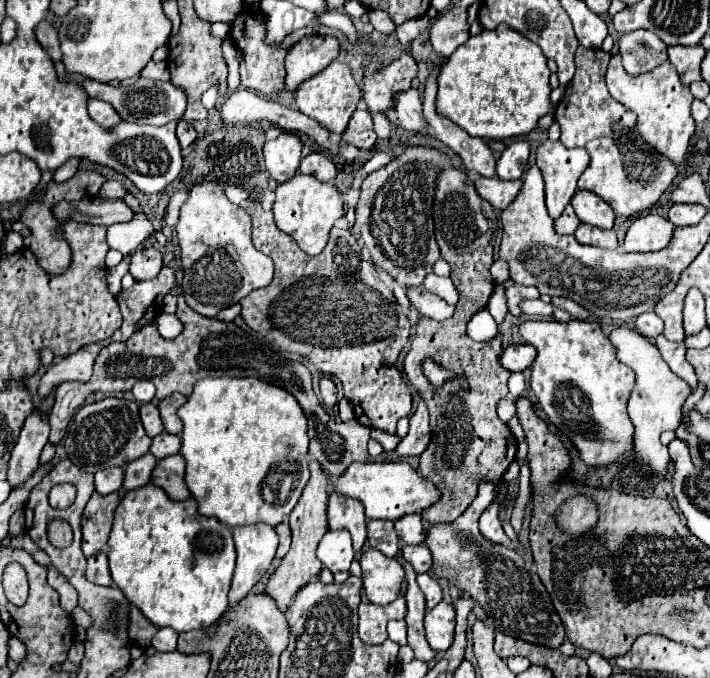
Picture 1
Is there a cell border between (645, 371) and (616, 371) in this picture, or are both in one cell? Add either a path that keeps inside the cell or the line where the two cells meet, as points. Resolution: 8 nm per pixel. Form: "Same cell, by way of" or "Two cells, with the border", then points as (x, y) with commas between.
Two cells, with the border (608, 332), (610, 342), (615, 348), (616, 356), (620, 359), (620, 362), (627, 364), (635, 373), (635, 386), (627, 403), (627, 411), (634, 426)

